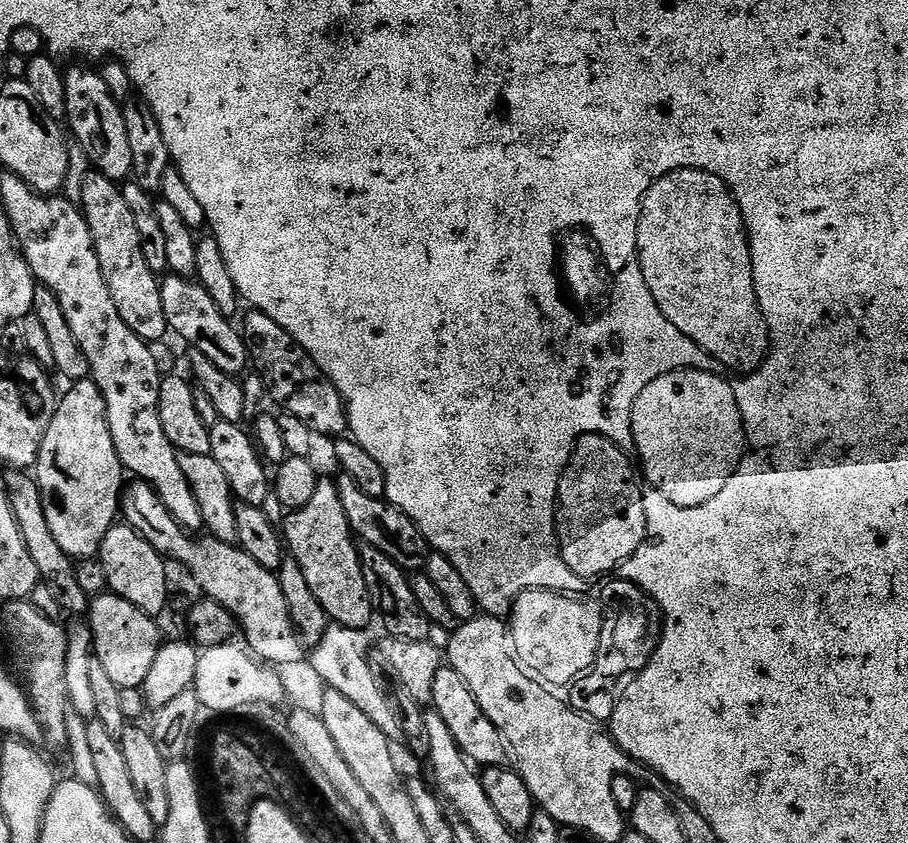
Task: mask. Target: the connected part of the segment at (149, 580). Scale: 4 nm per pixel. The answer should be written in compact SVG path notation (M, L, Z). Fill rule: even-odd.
M117 522L106 534L100 547L99 560L106 570L108 587L115 595L126 598L134 606L138 606L146 615L159 617L159 612L168 604L170 589L166 580L165 557L142 538L127 523Z

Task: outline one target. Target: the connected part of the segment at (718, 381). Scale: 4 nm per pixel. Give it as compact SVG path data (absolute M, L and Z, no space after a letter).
M683 368L677 372L667 372L642 390L632 404L632 440L636 443L639 467L645 481L649 480L655 491L661 492L674 506L697 508L714 494L722 491L722 486L736 473L736 467L746 455L744 419L738 406L736 389L720 376L704 368Z

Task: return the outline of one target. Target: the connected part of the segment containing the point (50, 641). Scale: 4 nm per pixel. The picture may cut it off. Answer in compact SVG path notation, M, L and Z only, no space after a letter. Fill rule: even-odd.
M8 602L4 608L4 628L8 631L8 636L12 639L14 647L20 651L20 656L24 659L24 672L28 675L26 679L26 691L28 699L32 702L32 707L36 709L36 716L40 719L43 739L49 740L54 747L60 748L69 743L68 738L68 709L70 701L68 699L68 679L66 678L66 654L68 653L68 633L63 627L59 628L48 615L37 605L31 602Z

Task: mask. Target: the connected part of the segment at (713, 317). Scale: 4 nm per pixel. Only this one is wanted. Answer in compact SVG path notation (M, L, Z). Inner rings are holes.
M680 168L677 172L671 172L662 179L655 180L640 204L640 221L636 229L638 230L638 262L642 266L642 278L646 278L646 286L650 286L650 294L654 294L654 302L658 302L658 310L662 310L662 314L666 314L666 318L674 322L674 326L678 326L678 330L682 330L682 334L686 334L690 342L697 344L704 351L705 357L712 359L713 356L718 363L733 368L734 371L740 372L739 374L751 374L757 371L764 359L768 357L770 347L768 327L756 297L752 247L748 244L748 227L744 225L740 206L732 197L732 191L728 189L724 180L697 168Z

